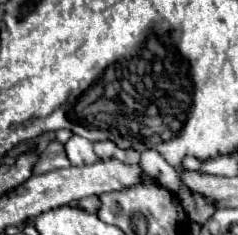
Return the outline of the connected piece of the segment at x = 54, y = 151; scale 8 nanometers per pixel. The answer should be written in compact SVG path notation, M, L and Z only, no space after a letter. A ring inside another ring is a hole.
M53 140L39 156L39 162L35 166L35 174L45 174L57 168L69 168L71 162L65 154L65 144L61 144L59 140Z

